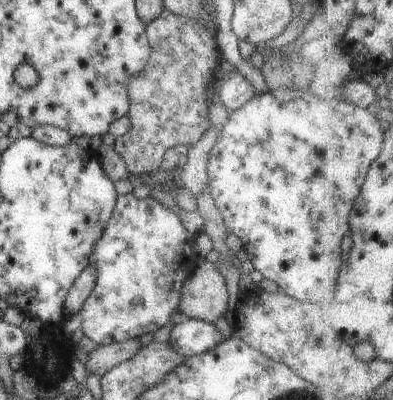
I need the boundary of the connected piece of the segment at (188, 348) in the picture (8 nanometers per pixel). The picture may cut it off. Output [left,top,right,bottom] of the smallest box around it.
[168,317,224,357]

